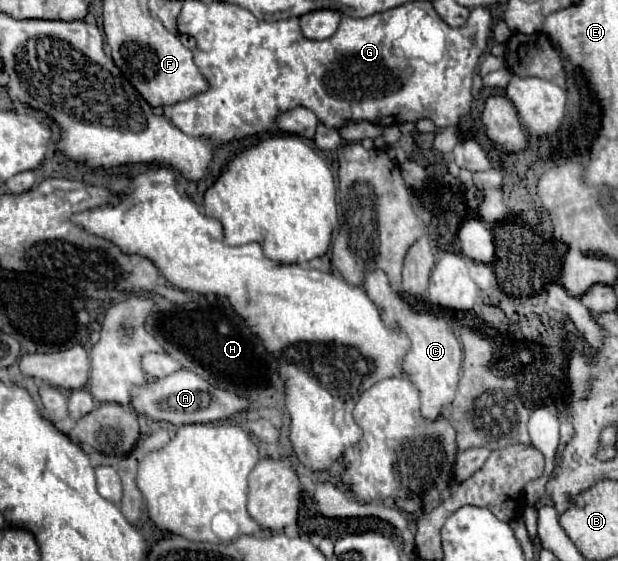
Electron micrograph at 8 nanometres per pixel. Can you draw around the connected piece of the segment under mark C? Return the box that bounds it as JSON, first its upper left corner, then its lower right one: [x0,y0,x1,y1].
[364,267,462,419]

